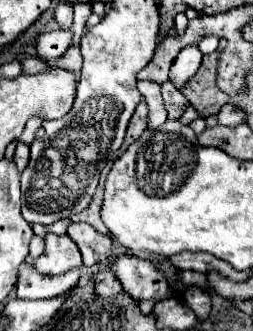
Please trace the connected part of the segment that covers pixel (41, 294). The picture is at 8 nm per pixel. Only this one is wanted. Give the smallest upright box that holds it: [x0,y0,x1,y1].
[17,264,79,300]

